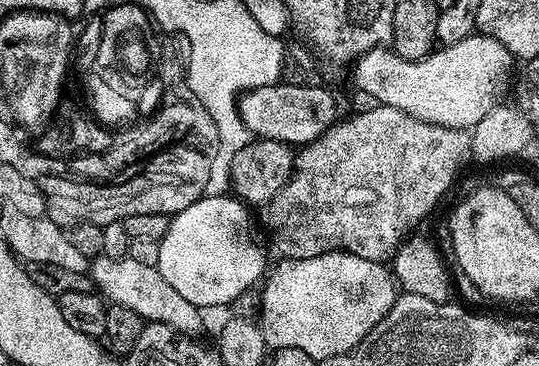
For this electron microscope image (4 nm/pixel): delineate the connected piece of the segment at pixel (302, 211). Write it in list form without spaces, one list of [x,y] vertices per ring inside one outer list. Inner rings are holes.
[[[377,104],[372,107],[367,109],[366,112],[359,113],[358,116],[351,117],[350,120],[342,119],[340,122],[332,124],[314,144],[300,149],[295,160],[295,171],[292,178],[285,183],[283,190],[279,190],[279,194],[275,194],[275,198],[267,206],[266,212],[269,213],[265,216],[265,224],[269,227],[270,234],[273,235],[273,244],[282,252],[280,253],[282,257],[307,259],[328,252],[350,252],[361,258],[382,262],[392,261],[393,256],[397,253],[398,246],[416,229],[413,227],[420,220],[427,219],[432,214],[433,207],[448,194],[449,187],[452,186],[453,179],[457,176],[457,168],[464,166],[465,159],[467,161],[470,159],[473,142],[468,131],[460,128],[444,128],[438,124],[428,124],[415,119],[411,114],[407,114],[403,110],[389,108],[385,104]]]

